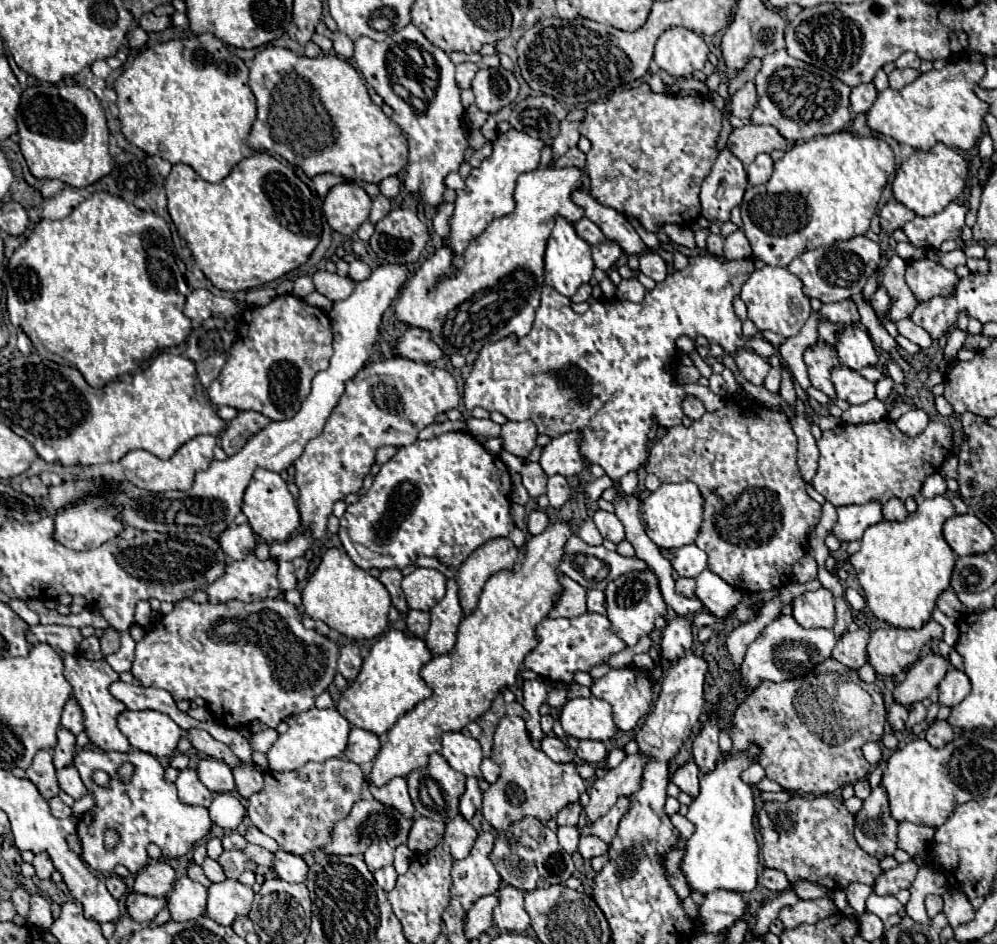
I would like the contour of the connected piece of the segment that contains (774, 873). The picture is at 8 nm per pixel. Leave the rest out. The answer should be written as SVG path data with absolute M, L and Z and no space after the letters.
M765 868L765 872L763 872L763 886L773 890L773 892L785 892L791 884L789 884L787 876L781 870Z

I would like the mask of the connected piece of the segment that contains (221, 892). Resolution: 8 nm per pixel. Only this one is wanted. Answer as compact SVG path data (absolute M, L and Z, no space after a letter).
M225 880L211 884L207 890L205 914L217 924L231 926L237 914L249 914L253 902L253 890L237 880Z

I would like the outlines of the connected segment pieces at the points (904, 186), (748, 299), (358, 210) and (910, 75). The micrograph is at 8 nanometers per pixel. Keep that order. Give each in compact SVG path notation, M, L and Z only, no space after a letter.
M937 142L931 150L927 152L917 150L909 160L901 164L893 180L893 194L917 216L931 216L941 212L949 202L961 196L961 192L965 190L965 178L967 178L965 158L957 150Z
M763 266L761 270L755 270L743 284L741 300L745 302L749 320L757 326L757 330L771 330L781 336L797 336L811 314L809 298L801 292L801 288L801 280L787 268Z
M337 184L329 190L323 202L323 212L331 230L351 236L369 218L371 198L357 184Z
M895 68L895 70L889 74L889 84L891 84L895 90L901 90L901 88L907 86L909 82L913 82L917 76L921 76L921 72L915 70L915 68L903 68L903 70Z

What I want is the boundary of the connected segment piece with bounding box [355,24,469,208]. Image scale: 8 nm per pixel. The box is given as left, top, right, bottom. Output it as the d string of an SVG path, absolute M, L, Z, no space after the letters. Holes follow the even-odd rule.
M407 24L403 30L395 32L393 36L389 36L383 42L375 42L367 36L361 36L355 42L355 62L359 66L359 70L363 72L365 80L369 86L373 86L373 90L383 96L385 104L389 104L395 114L393 114L393 122L397 126L401 126L401 130L409 136L409 164L407 164L407 174L405 174L405 188L409 192L417 192L421 196L423 202L427 202L429 206L437 208L443 204L443 192L445 192L445 184L443 178L449 172L459 170L459 164L465 160L465 150L467 150L467 126L463 124L463 104L461 104L461 88L457 88L455 84L455 66L449 60L449 56L433 46L413 24ZM395 84L403 86L403 88L411 88L411 100L401 98L399 94L395 94Z

